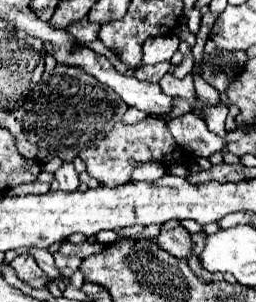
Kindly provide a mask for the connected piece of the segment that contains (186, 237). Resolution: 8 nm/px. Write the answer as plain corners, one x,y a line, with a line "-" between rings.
184,227
158,233
158,245
172,251
176,257
190,257
192,253
192,235

